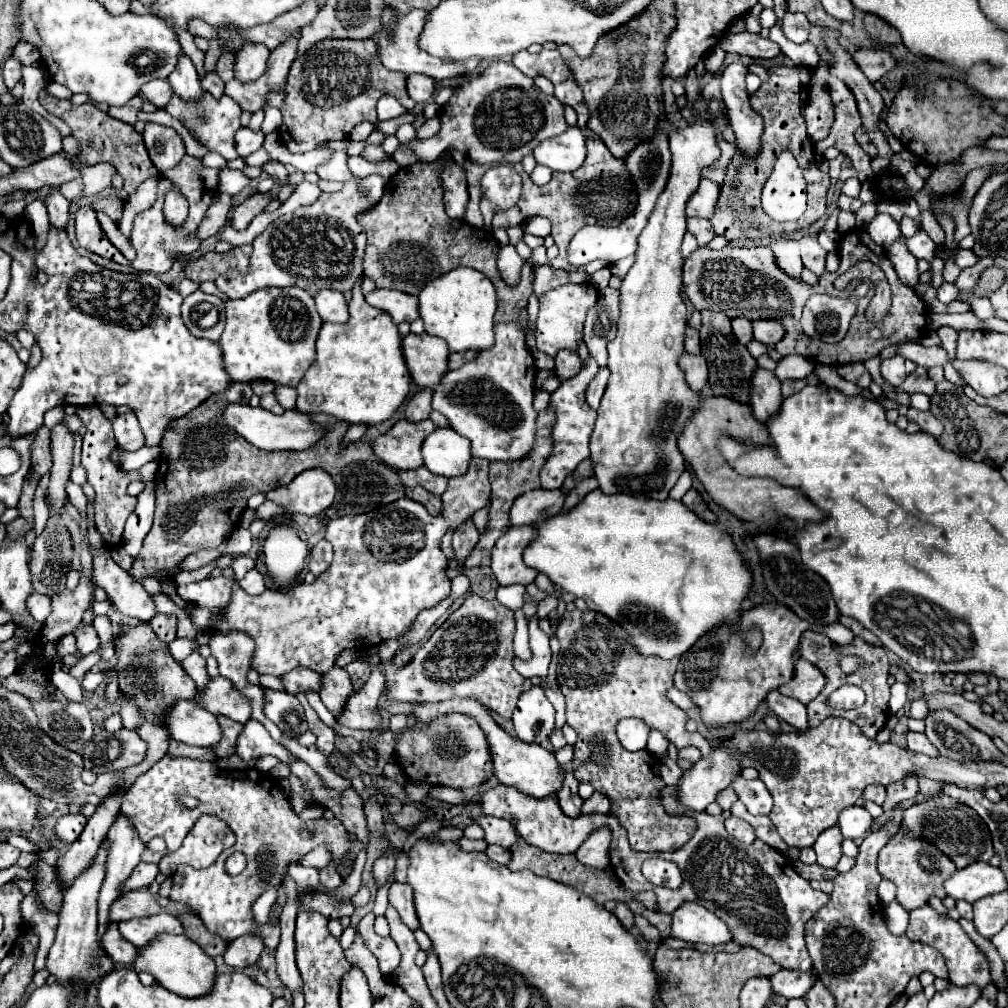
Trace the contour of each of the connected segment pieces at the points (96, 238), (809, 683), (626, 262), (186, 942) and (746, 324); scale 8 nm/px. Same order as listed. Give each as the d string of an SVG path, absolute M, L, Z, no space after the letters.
M80 207L76 213L76 237L78 237L78 245L102 255L114 263L120 265L130 265L130 261L118 251L114 249L114 245L102 235L102 229L98 227L98 219L96 219L96 211L92 211L90 207Z
M798 659L792 681L782 685L778 691L786 697L794 697L802 701L804 705L808 705L812 699L818 697L824 685L826 685L826 677L822 675L822 671L816 665L812 665L810 661Z
M626 257L626 259L622 259L622 261L614 261L610 267L610 273L612 275L616 275L616 277L620 277L620 279L624 279L624 275L628 273L628 269L632 267L632 263L634 263L634 257Z
M156 935L154 943L150 947L140 949L138 963L134 963L136 971L148 971L156 977L156 981L166 987L172 993L178 993L180 997L194 999L208 995L214 989L216 981L216 965L210 955L206 955L194 941L190 941L186 935Z
M738 317L732 321L732 329L734 329L734 335L736 339L742 343L742 345L748 345L754 337L752 337L752 321L746 319L746 317Z

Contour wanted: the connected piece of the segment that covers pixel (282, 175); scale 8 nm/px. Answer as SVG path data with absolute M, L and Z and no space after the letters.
M269 161L262 168L268 168L268 172L278 172L279 179L278 179L278 187L282 187L284 183L286 183L286 175L288 175L288 171L283 164L275 161Z

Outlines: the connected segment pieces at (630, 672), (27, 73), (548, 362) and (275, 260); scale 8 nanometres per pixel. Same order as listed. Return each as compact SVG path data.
M574 609L570 613L566 611L556 629L556 635L562 645L556 673L558 673L558 687L566 697L566 723L578 733L578 741L574 745L574 759L572 759L574 777L580 783L582 781L590 783L594 791L610 799L610 815L614 815L618 823L622 823L622 827L628 831L628 841L634 851L644 851L644 853L668 851L670 853L670 851L680 849L686 841L692 839L698 827L696 819L676 817L676 815L666 813L666 809L660 803L660 791L666 787L666 783L662 781L658 760L656 765L655 758L648 751L636 751L636 753L626 751L618 743L618 737L616 737L618 721L624 717L636 717L636 719L642 719L646 725L662 731L662 735L674 745L678 745L678 749L688 747L688 745L698 745L702 755L710 755L712 747L708 745L708 741L700 733L688 733L684 729L684 723L688 719L686 713L674 703L670 703L666 697L666 691L674 687L674 673L676 673L678 659L664 661L664 659L638 655L638 651L634 651L626 643L626 635L622 635L622 627L618 627L618 623L610 623L610 619L606 619L602 613L596 613L596 611L580 611L580 609Z
M24 67L24 69L22 69L22 81L24 81L22 103L24 103L26 107L30 107L32 111L40 113L40 115L42 115L44 119L48 119L50 123L54 123L54 125L58 127L58 131L60 131L62 137L68 137L68 135L70 135L70 127L68 127L62 119L58 119L56 115L48 113L48 111L40 105L40 101L38 101L38 93L40 93L40 91L46 87L46 83L50 81L48 71L46 71L44 67Z
M538 350L533 351L533 357L537 369L548 369L555 374L554 358Z
M368 175L360 183L346 181L338 193L322 193L322 197L308 207L300 207L276 219L262 235L254 239L254 253L250 257L250 273L224 273L216 279L216 287L230 299L244 299L250 293L266 287L300 287L312 295L322 289L352 291L358 277L364 273L362 261L366 251L366 231L358 225L356 213L376 205L382 197L386 179Z

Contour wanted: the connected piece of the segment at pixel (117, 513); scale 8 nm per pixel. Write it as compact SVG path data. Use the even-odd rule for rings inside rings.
M96 405L80 407L76 413L80 415L82 423L88 429L88 433L84 435L84 445L82 445L82 467L86 469L88 483L96 491L96 499L94 499L94 507L96 507L96 519L94 519L96 531L100 533L104 544L113 549L120 546L122 533L124 533L124 523L126 523L128 515L134 511L134 507L136 507L136 497L130 497L126 492L128 483L137 480L154 480L158 471L158 462L149 462L140 469L133 471L118 469L110 461L110 453L116 447L116 439L114 439L114 433L112 433L112 423L102 415L102 411Z

